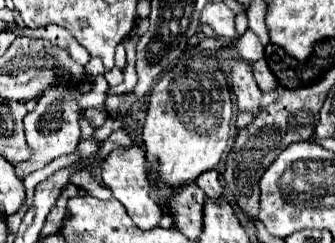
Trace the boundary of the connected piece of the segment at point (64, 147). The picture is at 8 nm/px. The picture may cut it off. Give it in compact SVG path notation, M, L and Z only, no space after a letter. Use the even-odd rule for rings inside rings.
M92 60L86 64L86 74L84 74L84 78L80 78L80 82L76 82L76 86L68 88L68 82L60 82L60 86L52 86L52 90L44 90L44 94L40 94L40 98L36 100L36 108L32 112L28 112L24 118L26 140L32 146L34 154L30 156L30 160L16 166L16 176L20 180L24 180L26 174L46 166L50 160L76 150L78 140L80 140L80 118L84 112L78 104L78 100L82 98L80 88L84 84L92 84L96 74L100 74L100 66L96 60Z

